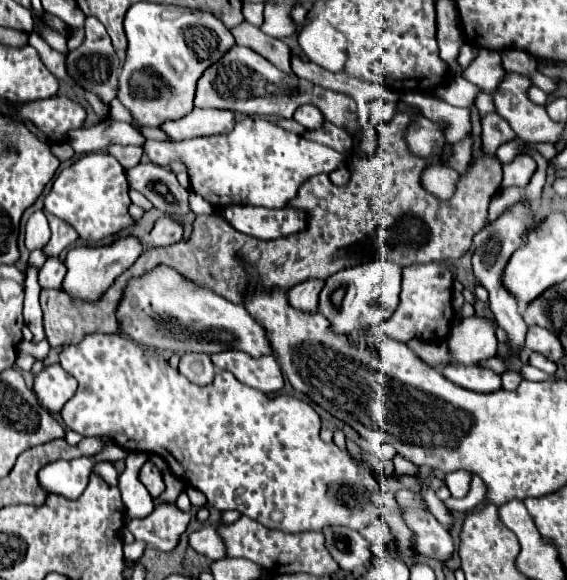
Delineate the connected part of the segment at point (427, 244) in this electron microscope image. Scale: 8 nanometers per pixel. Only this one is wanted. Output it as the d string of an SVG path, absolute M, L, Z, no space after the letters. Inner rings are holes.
M419 108L397 112L393 120L377 126L379 150L375 156L351 154L349 170L351 180L347 186L335 188L327 174L311 176L301 188L297 198L289 204L311 212L307 230L279 238L279 240L257 240L237 232L231 224L215 214L197 216L189 240L165 248L143 250L135 264L125 270L113 286L105 290L101 300L85 302L73 300L65 290L41 290L41 308L45 316L45 334L51 346L77 344L83 336L93 332L115 334L119 324L115 310L121 300L123 286L127 280L149 272L155 264L167 264L181 272L185 278L199 286L211 288L233 304L241 304L245 282L259 278L265 286L293 288L309 278L327 280L331 274L357 266L359 262L375 260L383 256L403 268L419 262L443 262L461 258L473 244L473 236L481 226L487 224L487 208L495 192L501 188L503 172L497 156L489 156L483 148L473 158L473 134L451 144L451 156L413 156L405 144L405 128L409 116L419 114ZM429 164L447 164L459 172L455 194L449 200L439 200L421 186L421 172Z

